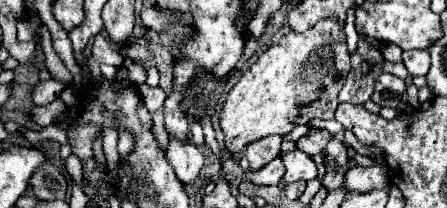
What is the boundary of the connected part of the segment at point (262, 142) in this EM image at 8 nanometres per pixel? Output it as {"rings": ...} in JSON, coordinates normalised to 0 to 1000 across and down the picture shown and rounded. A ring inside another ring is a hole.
{"rings":[[[595,654],[550,702],[550,760],[559,769],[559,817],[573,827],[591,808],[609,760],[626,740],[626,654]]]}

